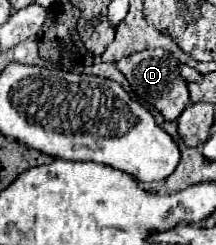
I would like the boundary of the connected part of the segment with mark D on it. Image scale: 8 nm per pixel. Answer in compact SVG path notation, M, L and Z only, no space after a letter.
M162 49L142 51L138 55L130 55L126 59L120 59L116 63L116 67L118 67L118 71L124 73L124 77L130 83L132 91L142 101L146 101L148 105L152 105L154 109L158 109L166 121L176 121L178 115L184 111L184 107L190 101L190 97L188 97L188 85L180 77L178 59L174 59L172 55L166 55L166 51L162 51Z

